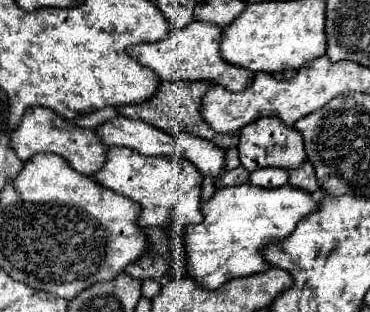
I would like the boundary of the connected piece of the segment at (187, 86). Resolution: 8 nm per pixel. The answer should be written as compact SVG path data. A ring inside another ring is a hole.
M162 81L158 85L158 91L154 93L154 97L150 97L144 103L138 105L124 105L124 107L116 107L116 111L124 117L130 119L138 119L144 121L168 135L178 135L178 133L192 133L196 137L202 137L206 141L212 141L214 145L220 145L220 149L230 149L236 147L238 137L234 133L216 133L214 129L208 127L208 123L200 117L200 101L206 95L206 91L212 87L212 83L208 81L178 81L178 83L170 83L170 81Z

